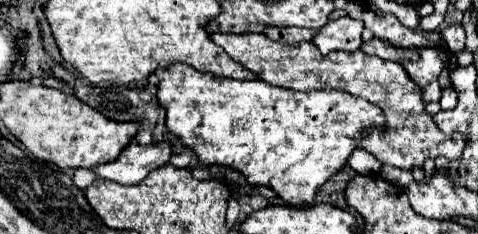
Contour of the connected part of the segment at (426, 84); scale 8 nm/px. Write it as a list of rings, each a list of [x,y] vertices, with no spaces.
[[[374,38],[370,42],[364,42],[360,50],[402,64],[404,70],[410,74],[410,78],[416,82],[416,86],[420,86],[424,102],[440,100],[442,88],[438,84],[438,76],[448,64],[444,52],[434,48],[392,48],[384,40],[374,40]]]

